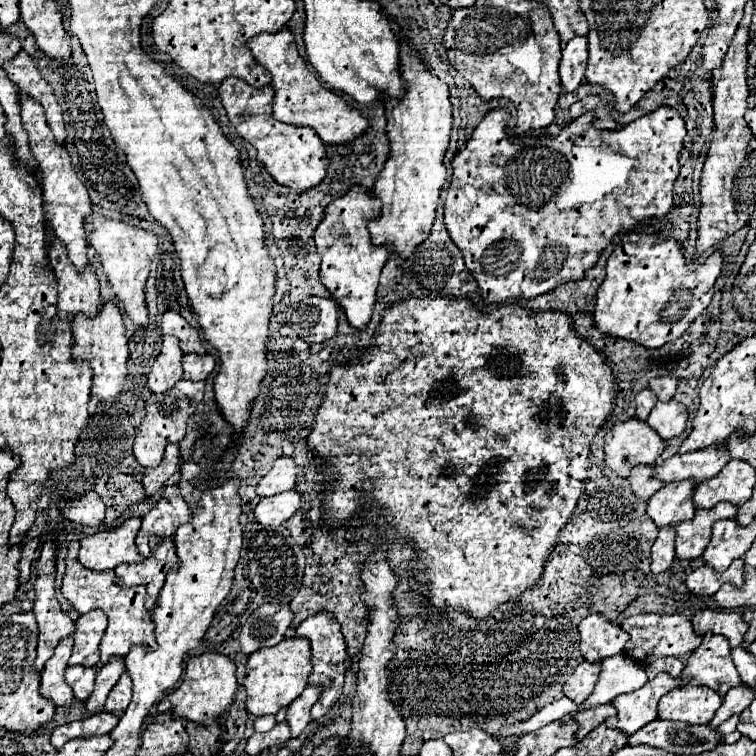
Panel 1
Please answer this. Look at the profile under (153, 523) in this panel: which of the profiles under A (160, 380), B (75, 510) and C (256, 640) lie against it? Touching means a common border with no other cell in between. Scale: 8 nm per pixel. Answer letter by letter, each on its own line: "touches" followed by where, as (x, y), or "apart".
A: apart
B: apart
C: apart

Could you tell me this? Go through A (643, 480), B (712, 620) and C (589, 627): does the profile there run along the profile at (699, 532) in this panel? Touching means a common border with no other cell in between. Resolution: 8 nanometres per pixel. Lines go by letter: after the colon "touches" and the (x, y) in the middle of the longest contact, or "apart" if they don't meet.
A: apart
B: apart
C: apart

